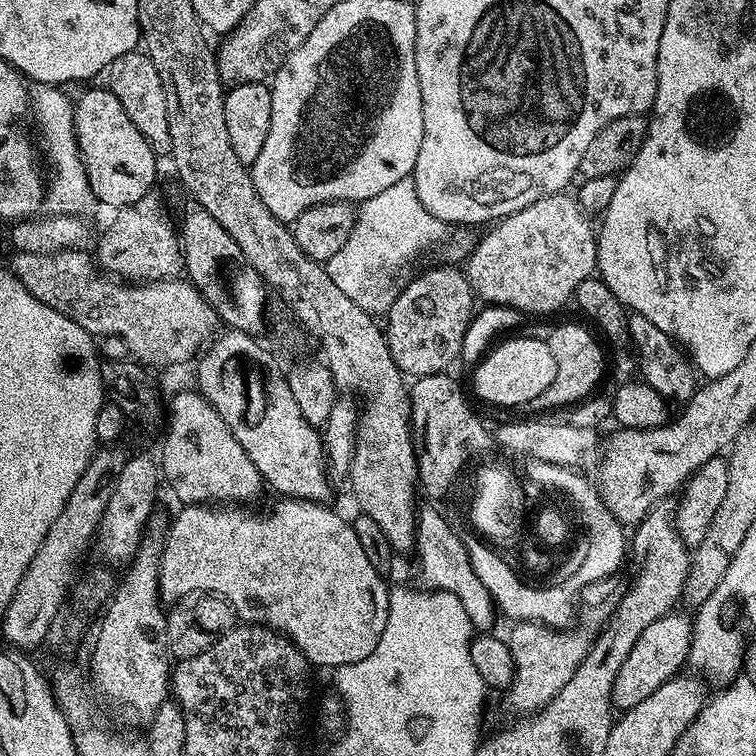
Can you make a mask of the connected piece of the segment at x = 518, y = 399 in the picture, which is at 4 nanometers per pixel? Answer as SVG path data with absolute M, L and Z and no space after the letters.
M516 336L504 338L499 341L475 365L476 373L472 376L472 384L476 387L476 392L488 404L497 404L500 408L516 408L526 406L550 382L554 382L554 354L550 354L550 346L547 339L535 340L532 336Z

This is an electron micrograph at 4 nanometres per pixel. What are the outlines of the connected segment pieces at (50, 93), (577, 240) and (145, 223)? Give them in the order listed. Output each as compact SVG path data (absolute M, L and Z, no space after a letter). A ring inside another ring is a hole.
M40 86L31 93L30 112L40 123L40 140L43 155L52 163L50 183L46 188L46 204L53 213L64 213L80 216L90 211L94 205L94 197L90 190L90 182L86 178L86 166L80 157L80 147L76 141L74 130L74 100L67 96L60 86ZM44 143L44 148L43 144ZM48 155L48 156L47 156Z
M557 194L555 196L547 196L538 202L534 202L530 206L526 206L520 212L515 212L509 216L505 216L503 220L493 223L487 229L488 233L485 234L481 240L475 241L472 254L466 261L466 275L468 281L472 284L472 291L477 297L480 296L492 306L503 306L506 308L517 308L521 314L528 314L528 312L556 312L564 303L571 301L576 294L576 288L583 280L593 279L594 273L597 271L596 266L596 238L598 235L597 229L592 228L589 213L585 212L580 206L579 199L568 197L568 194Z
M156 194L119 209L96 244L94 260L107 275L124 282L147 282L175 277L182 268L180 233Z

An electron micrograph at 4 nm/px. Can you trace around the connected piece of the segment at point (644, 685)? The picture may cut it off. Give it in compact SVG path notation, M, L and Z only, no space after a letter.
M673 610L668 615L658 618L634 642L634 650L626 654L622 670L617 674L612 687L612 702L617 709L625 710L638 705L644 698L649 698L654 690L677 675L688 661L688 651L692 645L692 620L684 617L680 610Z

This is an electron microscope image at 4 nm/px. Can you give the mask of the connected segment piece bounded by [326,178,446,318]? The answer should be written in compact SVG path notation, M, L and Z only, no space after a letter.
M411 178L394 182L394 186L382 190L382 194L374 194L374 198L359 205L356 225L350 238L346 238L346 246L326 262L330 278L334 278L334 286L338 286L346 298L358 302L362 310L371 316L383 317L396 297L398 284L395 282L400 271L431 244L443 245L444 228L445 221L434 218L434 214L422 206Z

